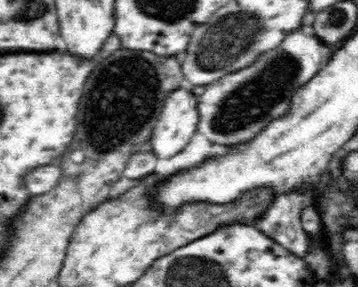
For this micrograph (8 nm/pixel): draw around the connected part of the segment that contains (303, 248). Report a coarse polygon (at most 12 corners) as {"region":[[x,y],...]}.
{"region":[[311,191],[275,197],[255,227],[303,258],[311,247],[301,209]]}

